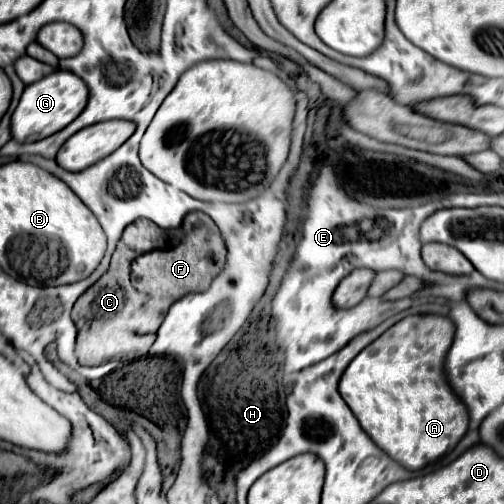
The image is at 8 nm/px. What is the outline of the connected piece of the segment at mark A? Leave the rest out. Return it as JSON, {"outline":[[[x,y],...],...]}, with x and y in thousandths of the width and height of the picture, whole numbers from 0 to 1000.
{"outline":[[[815,625],[784,641],[768,653],[752,673],[728,685],[685,732],[673,756],[673,780],[681,796],[692,804],[700,823],[708,827],[720,855],[756,887],[776,911],[796,919],[815,935],[831,935],[843,923],[867,915],[875,903],[903,891],[915,867],[927,859],[931,823],[923,804],[899,788],[891,764],[883,764],[883,748],[875,740],[875,724],[883,700],[891,692],[891,677],[899,677],[899,641],[875,625]]]}

